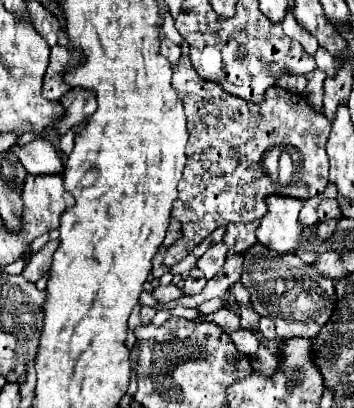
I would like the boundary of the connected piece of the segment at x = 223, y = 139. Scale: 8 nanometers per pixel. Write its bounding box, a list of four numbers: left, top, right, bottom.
[166,56,330,266]

